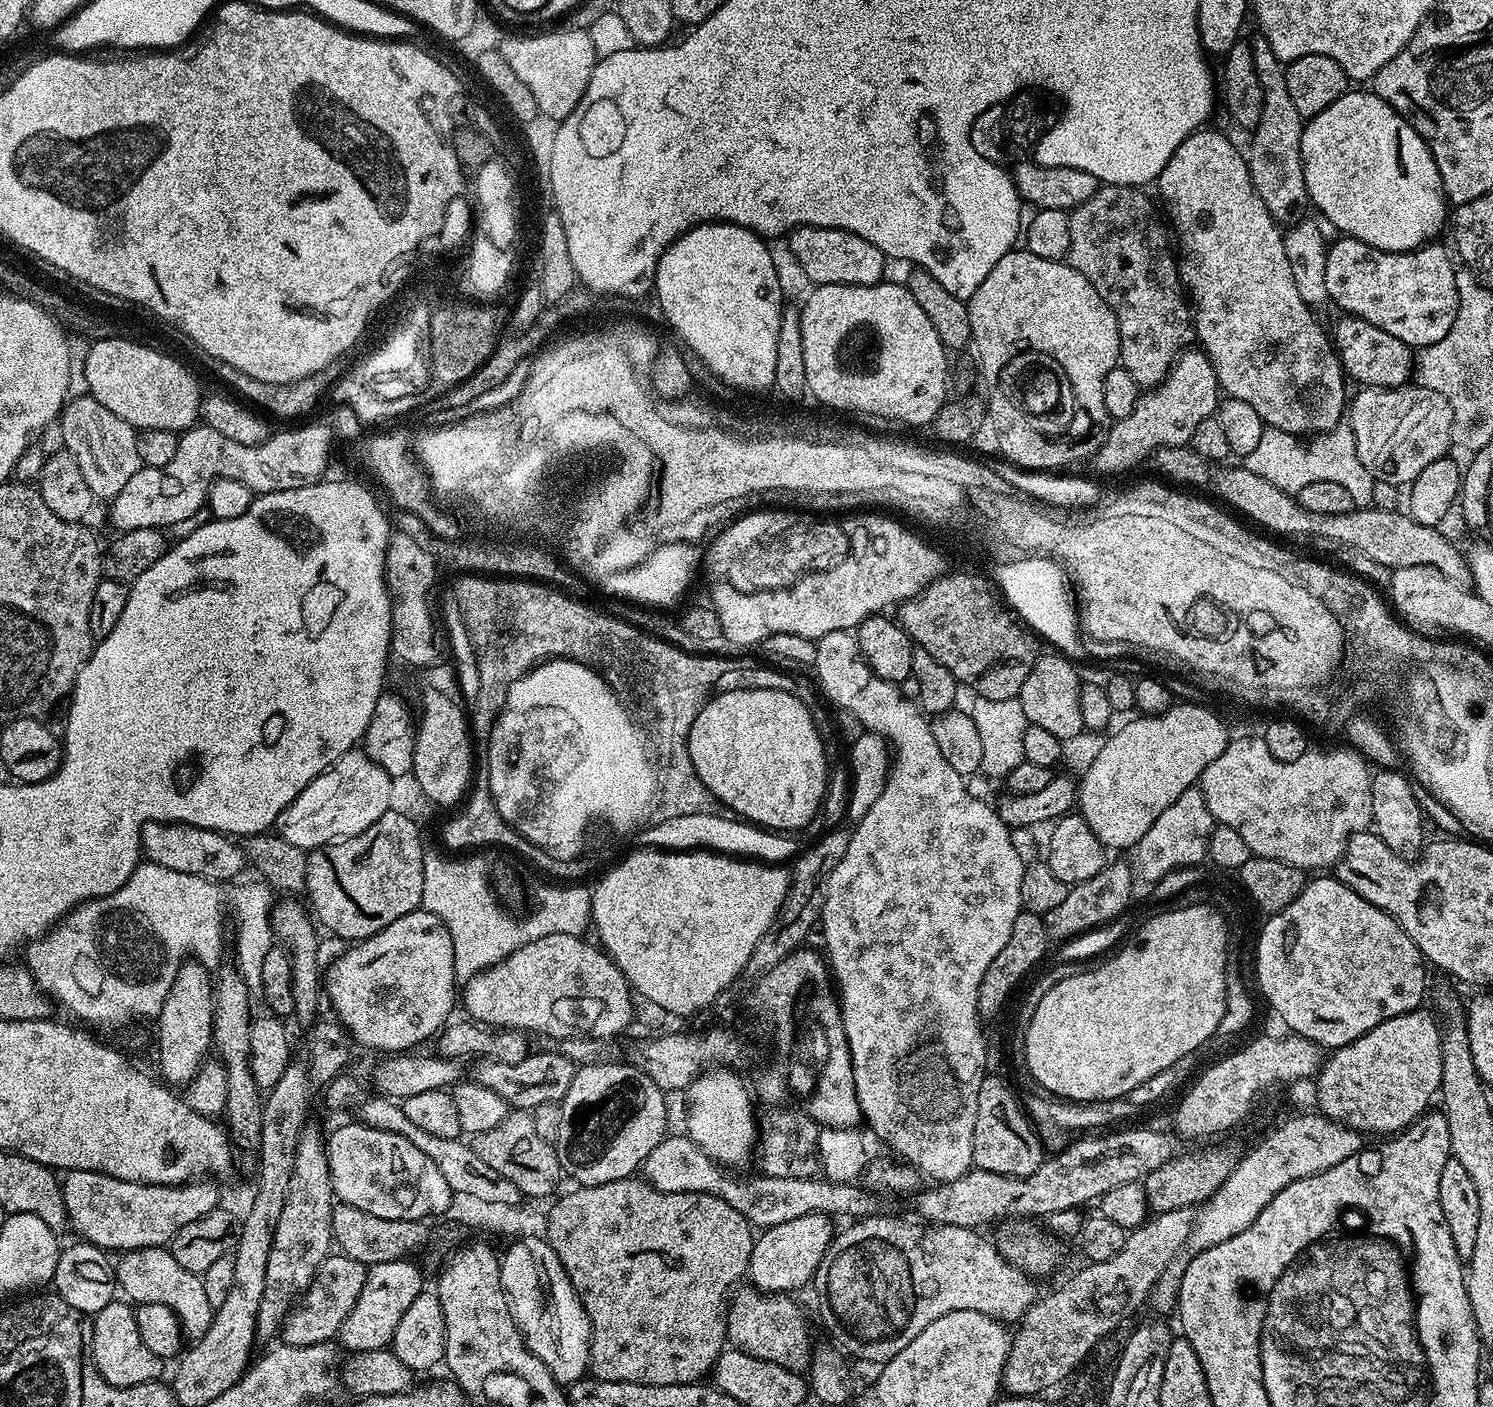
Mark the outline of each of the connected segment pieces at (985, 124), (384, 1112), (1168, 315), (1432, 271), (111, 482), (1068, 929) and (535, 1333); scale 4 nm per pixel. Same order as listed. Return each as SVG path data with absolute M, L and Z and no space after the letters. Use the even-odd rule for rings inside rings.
M1038 82L1019 84L1008 96L992 100L988 108L980 108L980 112L972 116L968 124L968 148L972 148L984 164L992 164L1004 180L1013 180L1019 161L1040 164L1040 144L1064 124L1064 116L1068 116L1068 96L1064 96L1064 92L1056 92L1049 84Z
M374 1094L370 1100L361 1099L355 1105L355 1119L361 1124L369 1124L374 1130L386 1130L390 1134L402 1134L406 1142L414 1142L426 1158L438 1166L442 1178L446 1178L446 1186L450 1186L453 1193L463 1192L475 1195L487 1202L514 1204L516 1202L516 1191L513 1183L502 1178L496 1170L491 1169L483 1162L476 1150L468 1143L464 1144L460 1138L437 1138L426 1130L420 1129L410 1117L407 1116L403 1103L389 1098L383 1094Z
M1127 184L1098 187L1088 201L1073 208L1069 215L1070 244L1067 263L1098 290L1102 302L1114 310L1120 335L1119 367L1125 368L1141 389L1155 388L1168 377L1181 352L1194 340L1194 312L1186 299L1178 271L1178 260L1168 249L1168 236L1156 217L1156 208L1148 201L1147 191Z
M1340 238L1336 245L1329 247L1326 258L1328 300L1336 303L1341 313L1357 316L1386 330L1386 334L1394 334L1394 338L1406 342L1413 350L1442 342L1450 334L1450 326L1454 326L1460 309L1460 288L1456 284L1456 272L1448 261L1449 249L1436 243L1440 242L1429 242L1413 252L1383 252L1361 240Z
M91 394L83 395L73 395L60 409L60 436L64 439L66 451L74 454L78 470L82 470L82 478L86 478L86 486L90 486L93 497L108 502L120 493L130 478L134 478L134 474L138 474L142 466L138 458L138 432L118 418L118 414L110 414L110 410Z
M1116 860L1105 863L1104 869L1094 878L1086 878L1086 882L1074 884L1069 887L1066 899L1054 910L1044 915L1044 926L1048 931L1049 941L1065 942L1072 940L1084 932L1101 925L1113 923L1124 912L1128 899L1132 896L1132 876L1134 880L1134 868L1131 863L1124 860Z
M526 1237L524 1239L513 1239L512 1244L505 1252L502 1252L500 1261L500 1285L504 1287L504 1297L508 1299L508 1309L520 1332L524 1335L524 1344L536 1357L541 1360L550 1370L553 1378L561 1386L569 1386L580 1380L590 1368L592 1355L592 1323L562 1266L558 1262L558 1254L549 1246L547 1239L538 1237Z

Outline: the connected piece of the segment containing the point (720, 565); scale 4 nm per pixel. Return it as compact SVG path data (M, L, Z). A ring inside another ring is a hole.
M760 508L764 510L757 510L749 511L744 515L740 516L737 520L733 520L729 526L725 530L721 530L720 533L714 539L709 541L709 544L705 547L703 551L703 559L702 559L702 568L703 571L706 570L707 574L712 577L713 579L725 582L734 586L736 590L740 593L754 593L756 591L776 591L779 588L787 588L791 587L795 584L801 576L807 574L816 574L821 571L831 571L835 569L835 566L838 562L845 557L846 553L848 553L848 533L845 532L841 525L834 525L826 520L816 520L808 515L809 513L806 512L786 512L782 509L784 508L776 508L780 510L770 510L774 508Z

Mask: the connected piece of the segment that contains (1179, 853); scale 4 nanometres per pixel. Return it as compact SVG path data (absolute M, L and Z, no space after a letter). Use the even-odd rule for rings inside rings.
M1193 786L1185 790L1181 796L1174 798L1158 818L1154 818L1154 826L1142 834L1142 838L1134 849L1134 868L1144 880L1155 882L1178 868L1191 868L1205 863L1208 855L1208 839L1212 833L1214 821L1206 806L1206 798L1199 787Z

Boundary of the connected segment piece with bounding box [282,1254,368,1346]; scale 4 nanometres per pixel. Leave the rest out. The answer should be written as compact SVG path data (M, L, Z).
M343 1254L329 1255L312 1280L311 1286L304 1291L288 1317L284 1319L283 1343L290 1346L329 1343L339 1333L342 1322L346 1322L346 1314L354 1310L354 1302L358 1302L358 1294L362 1294L362 1286L367 1277L368 1268L362 1262Z

